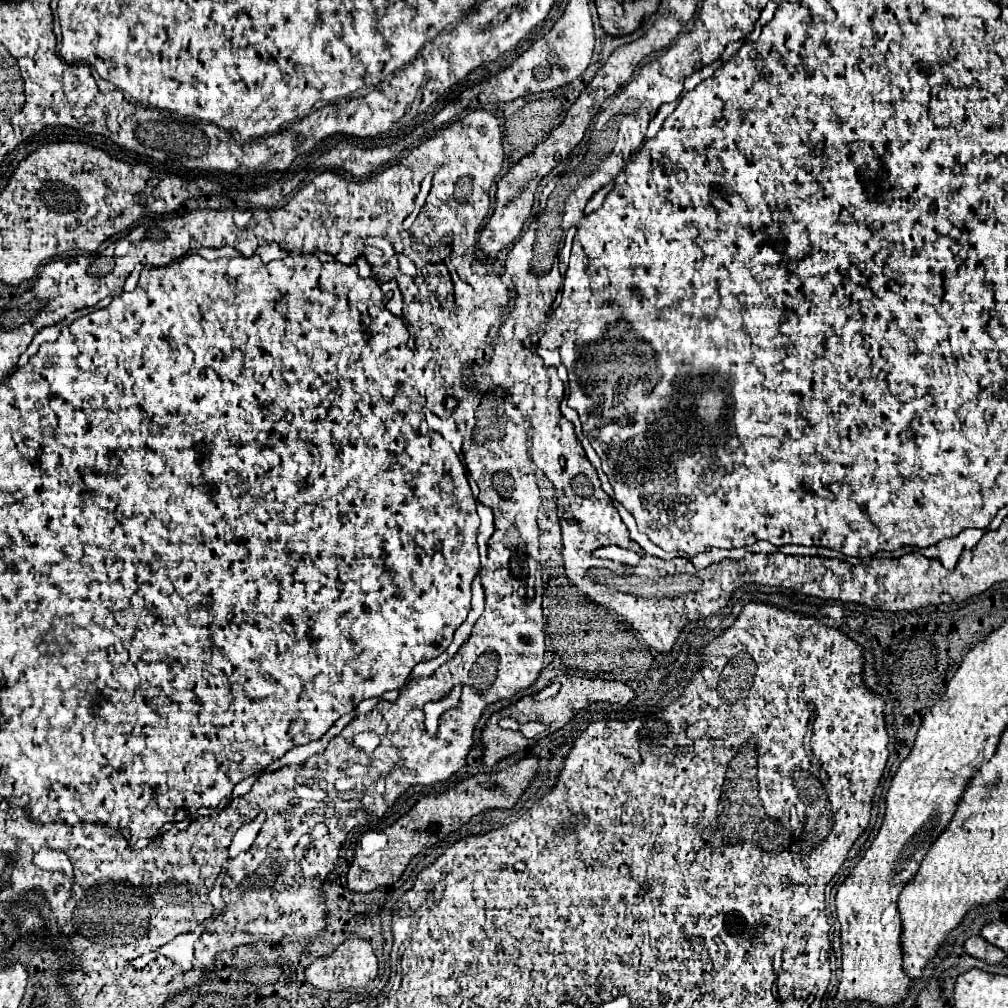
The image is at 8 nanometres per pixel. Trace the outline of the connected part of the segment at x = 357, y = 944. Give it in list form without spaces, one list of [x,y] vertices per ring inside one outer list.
[[[360,938],[346,940],[328,958],[314,960],[314,964],[310,964],[306,968],[306,980],[310,984],[314,984],[316,988],[328,990],[328,992],[342,992],[348,988],[368,986],[368,982],[374,980],[376,974],[378,974],[378,960],[374,956],[374,950],[366,940],[360,940]]]

